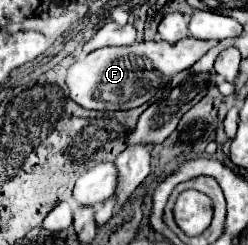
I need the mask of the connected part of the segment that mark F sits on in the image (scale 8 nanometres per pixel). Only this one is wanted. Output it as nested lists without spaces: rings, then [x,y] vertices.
[[[188,36],[174,46],[168,42],[136,42],[118,48],[114,46],[98,48],[68,68],[66,74],[68,96],[86,110],[138,108],[146,104],[158,90],[162,90],[172,80],[174,74],[190,68],[216,44],[218,44],[216,40],[196,40]]]

